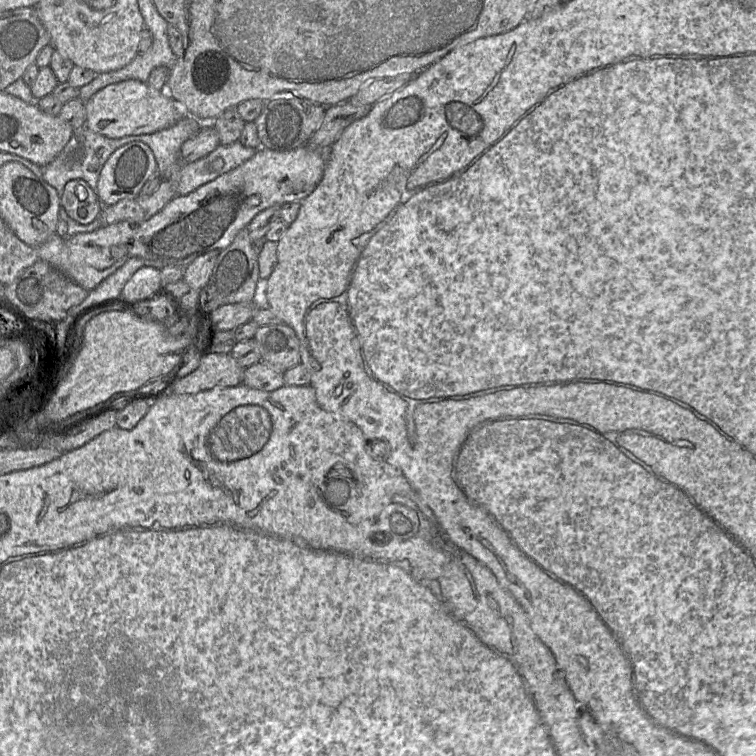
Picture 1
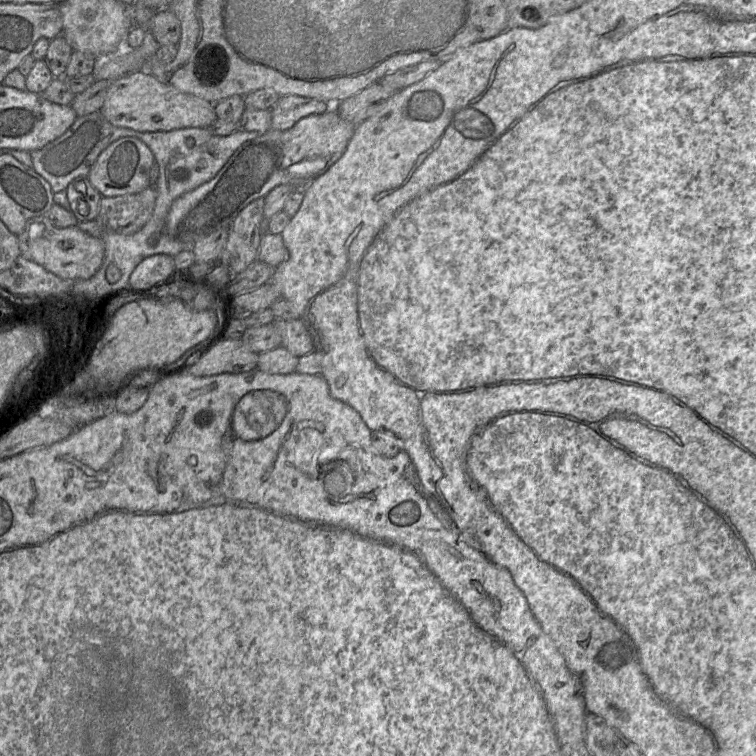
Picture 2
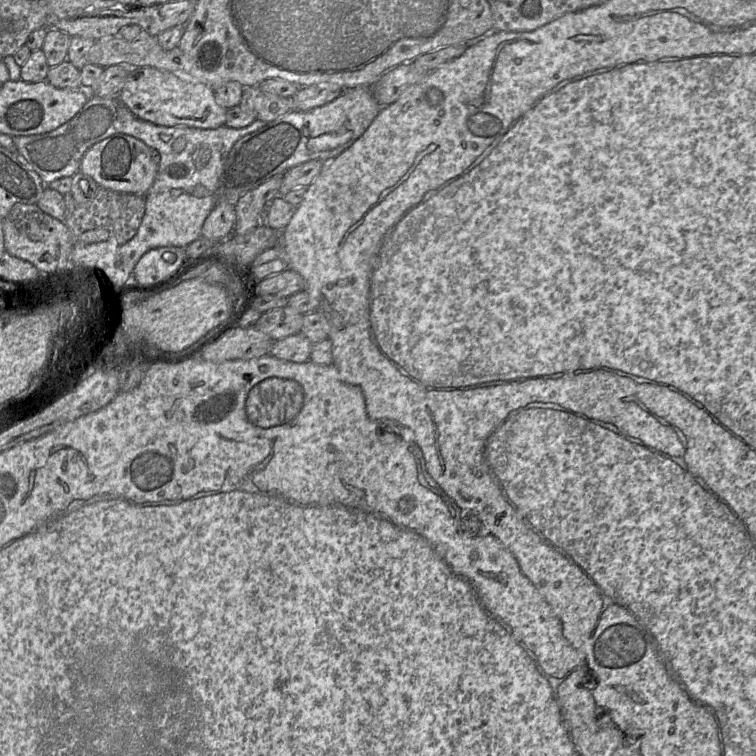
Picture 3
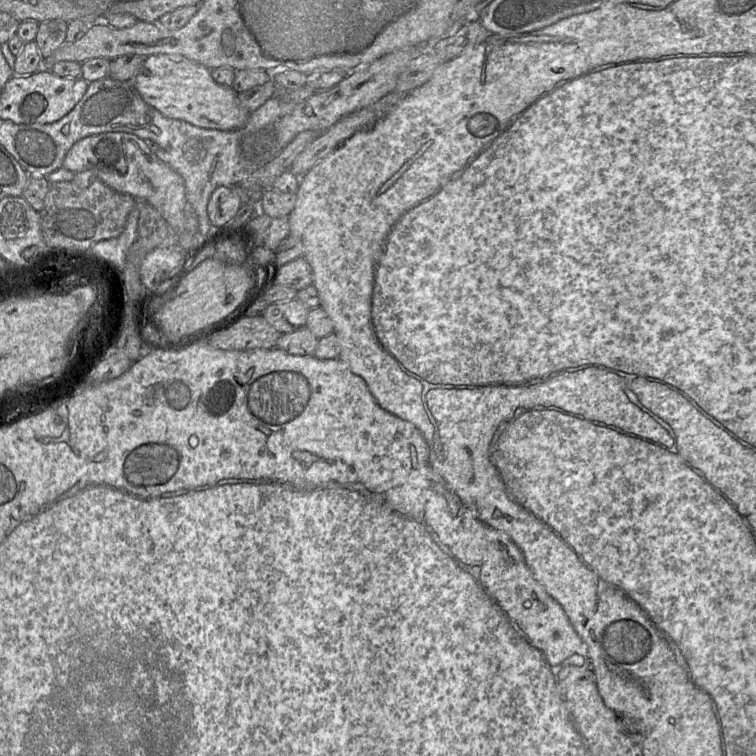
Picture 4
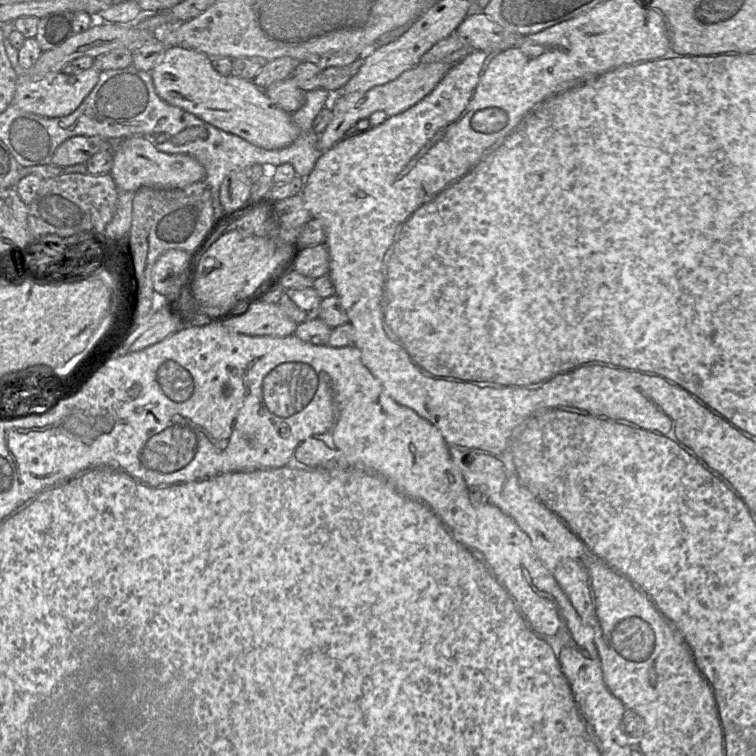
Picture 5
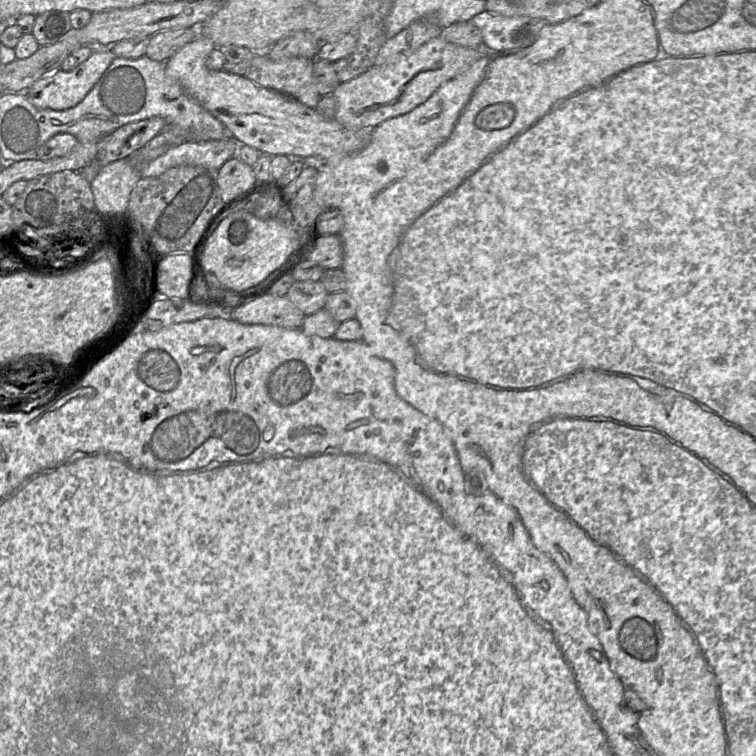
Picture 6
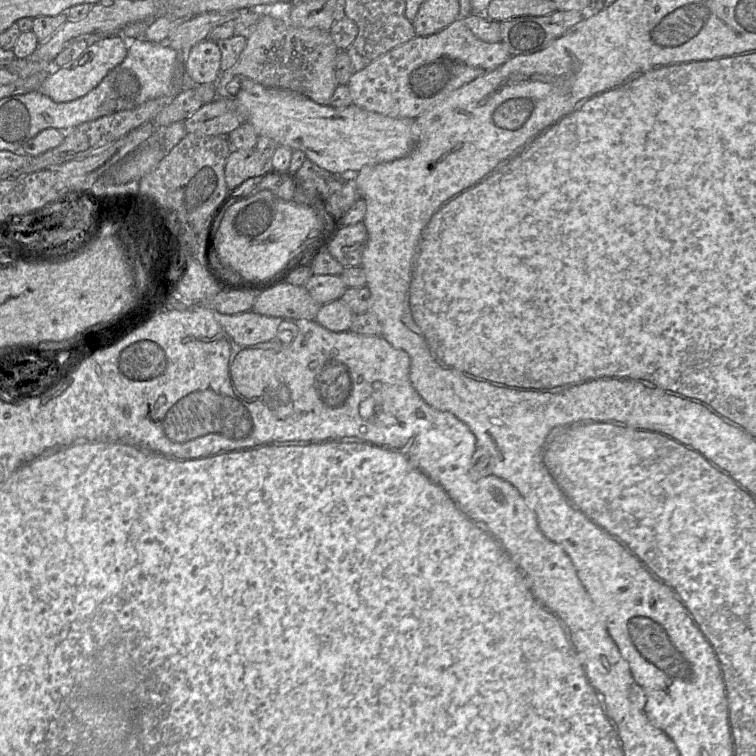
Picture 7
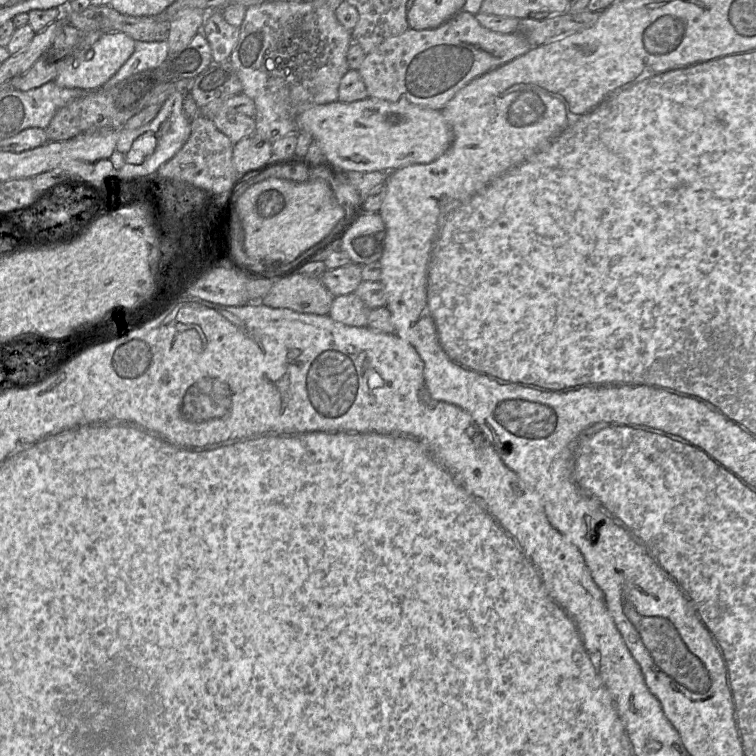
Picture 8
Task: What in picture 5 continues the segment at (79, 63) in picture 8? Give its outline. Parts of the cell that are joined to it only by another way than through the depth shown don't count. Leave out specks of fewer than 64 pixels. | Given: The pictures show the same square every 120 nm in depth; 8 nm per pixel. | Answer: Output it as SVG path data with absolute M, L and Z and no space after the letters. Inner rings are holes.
M92 66L73 75L58 72L41 78L29 78L20 74L17 78L12 104L28 113L47 118L67 116L73 113L89 95L97 84L100 73Z

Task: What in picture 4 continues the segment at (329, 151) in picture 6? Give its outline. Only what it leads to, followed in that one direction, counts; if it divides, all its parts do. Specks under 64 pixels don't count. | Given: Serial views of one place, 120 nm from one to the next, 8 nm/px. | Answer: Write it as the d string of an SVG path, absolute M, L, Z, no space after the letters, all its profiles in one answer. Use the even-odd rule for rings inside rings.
M182 55L146 56L132 81L143 100L165 117L184 120L201 128L237 130L246 124L250 115L239 104L238 94L232 87L218 84L208 67Z

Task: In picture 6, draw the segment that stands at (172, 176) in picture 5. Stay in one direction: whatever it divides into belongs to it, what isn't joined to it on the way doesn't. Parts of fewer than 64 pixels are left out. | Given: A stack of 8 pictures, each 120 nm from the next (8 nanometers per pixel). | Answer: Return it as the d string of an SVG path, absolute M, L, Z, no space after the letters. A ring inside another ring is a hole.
M231 135L221 140L188 142L172 146L142 169L141 178L156 177L169 168L181 165L219 170L234 155L236 148L237 141Z

